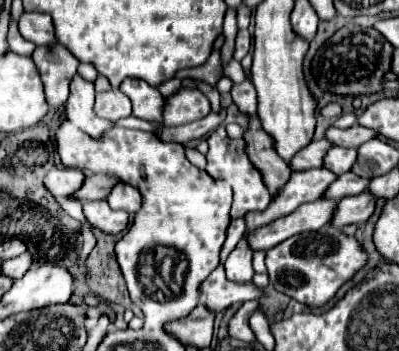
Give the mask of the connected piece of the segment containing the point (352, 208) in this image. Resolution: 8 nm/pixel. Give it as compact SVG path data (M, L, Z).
M363 192L357 196L343 198L337 206L337 216L333 216L333 226L345 226L345 224L361 224L367 222L377 206L377 196L371 192Z

